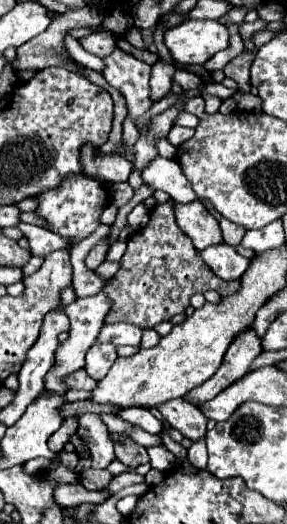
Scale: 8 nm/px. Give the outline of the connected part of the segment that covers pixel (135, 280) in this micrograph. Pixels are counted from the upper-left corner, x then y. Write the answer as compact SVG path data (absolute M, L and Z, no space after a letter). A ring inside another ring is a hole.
M158 203L154 209L152 209L152 217L150 217L150 223L142 229L138 229L130 241L128 241L128 249L122 257L122 267L120 271L116 273L116 277L104 287L104 293L110 295L112 299L112 309L106 317L106 323L118 323L118 321L124 321L124 323L132 323L132 325L138 325L138 327L154 327L156 323L162 323L162 321L168 321L172 315L176 313L184 313L184 309L190 305L190 297L194 293L204 293L208 289L214 289L218 291L222 297L226 295L232 295L236 293L240 287L240 281L222 281L218 279L208 267L206 263L202 261L200 253L194 249L190 237L176 225L176 219L174 219L174 203Z

